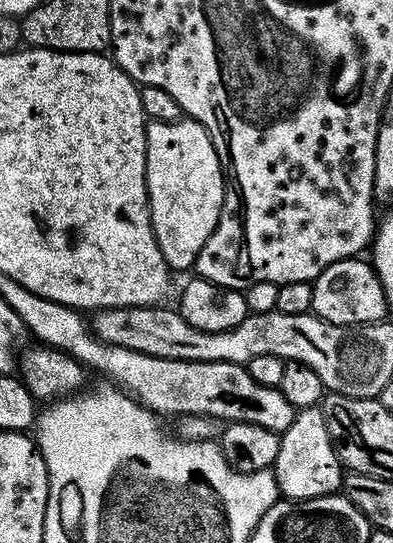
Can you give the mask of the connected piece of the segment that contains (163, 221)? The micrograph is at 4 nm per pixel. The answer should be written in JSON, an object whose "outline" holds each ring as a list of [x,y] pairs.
{"outline":[[[183,118],[174,124],[151,123],[147,127],[146,185],[150,195],[152,226],[156,234],[156,242],[160,246],[160,254],[164,254],[164,262],[170,267],[171,273],[186,272],[197,265],[204,246],[208,246],[212,234],[222,220],[227,183],[218,151],[204,125]]]}

